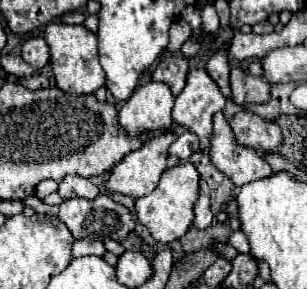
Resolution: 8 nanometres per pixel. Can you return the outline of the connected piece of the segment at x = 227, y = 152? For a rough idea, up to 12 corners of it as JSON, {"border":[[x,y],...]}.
{"border":[[223,111],[213,115],[211,163],[237,187],[271,175],[237,143]]}

